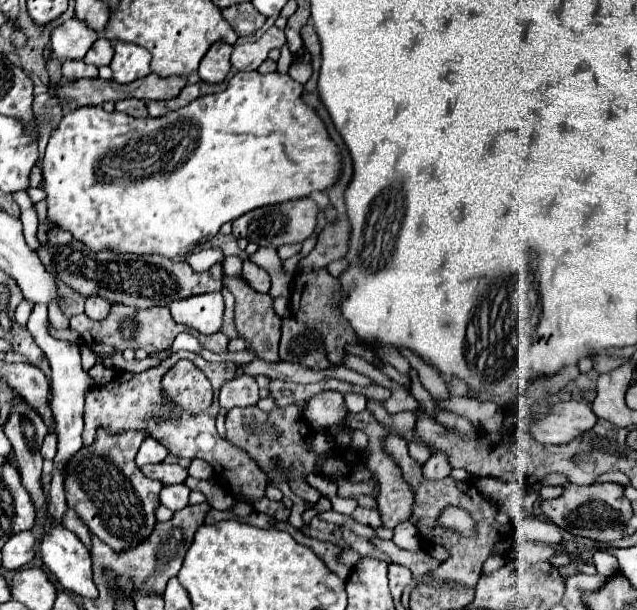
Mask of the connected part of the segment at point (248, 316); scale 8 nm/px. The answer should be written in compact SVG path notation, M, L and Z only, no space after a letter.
M224 275L222 283L234 295L234 325L238 335L248 343L248 351L254 351L258 359L272 361L272 363L278 361L278 341L280 341L282 319L272 309L272 297L254 291L242 277Z

